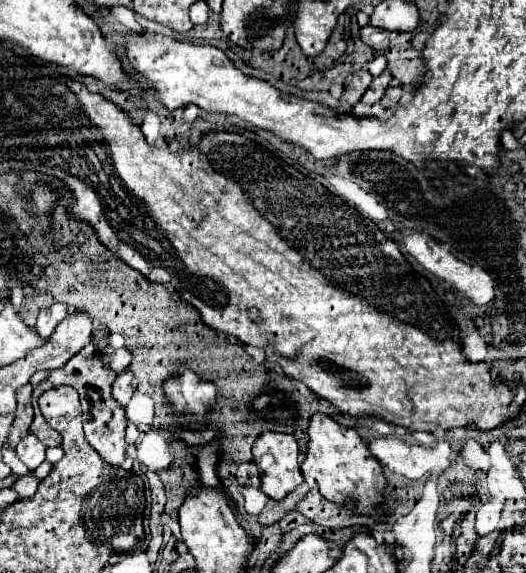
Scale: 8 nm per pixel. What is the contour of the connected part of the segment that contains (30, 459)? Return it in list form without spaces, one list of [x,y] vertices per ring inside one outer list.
[[[26,434],[16,446],[16,454],[28,470],[36,470],[46,460],[46,446],[34,434]]]

